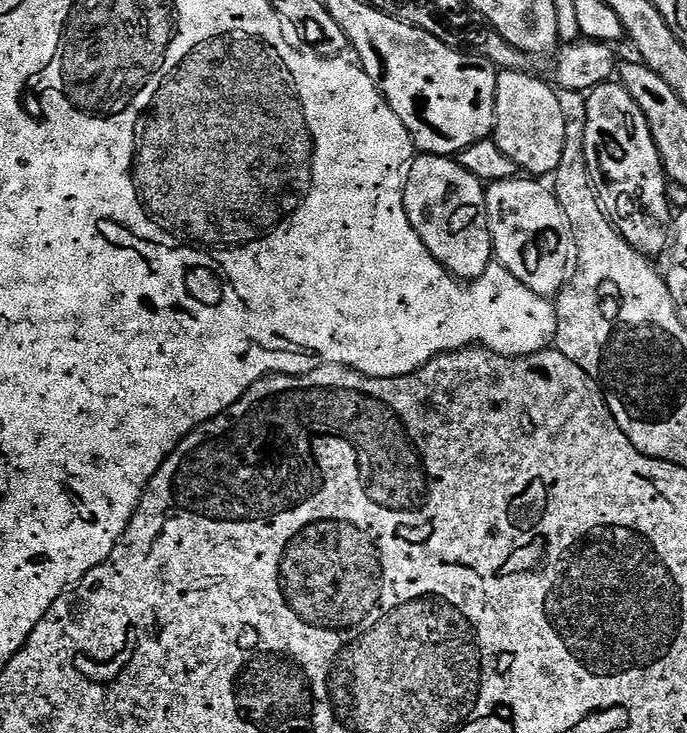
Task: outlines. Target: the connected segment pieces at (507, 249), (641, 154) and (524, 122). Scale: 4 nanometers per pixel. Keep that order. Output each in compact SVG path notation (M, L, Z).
M536 178L499 180L487 185L484 197L488 207L488 229L492 235L495 259L518 282L530 286L534 294L555 297L576 273L576 239L551 187L543 188Z
M619 82L600 84L587 93L588 113L584 116L584 153L591 172L592 182L599 194L600 204L603 205L608 219L628 241L637 246L643 245L644 223L656 212L669 211L667 198L669 179L660 160L660 151L652 137L650 126L634 98Z
M504 70L496 78L496 126L494 139L498 150L510 158L517 169L526 171L536 178L551 177L556 167L562 162L562 150L566 146L566 134L570 127L570 121L564 117L564 108L556 97L557 89L551 83L539 80L531 76L528 70Z

